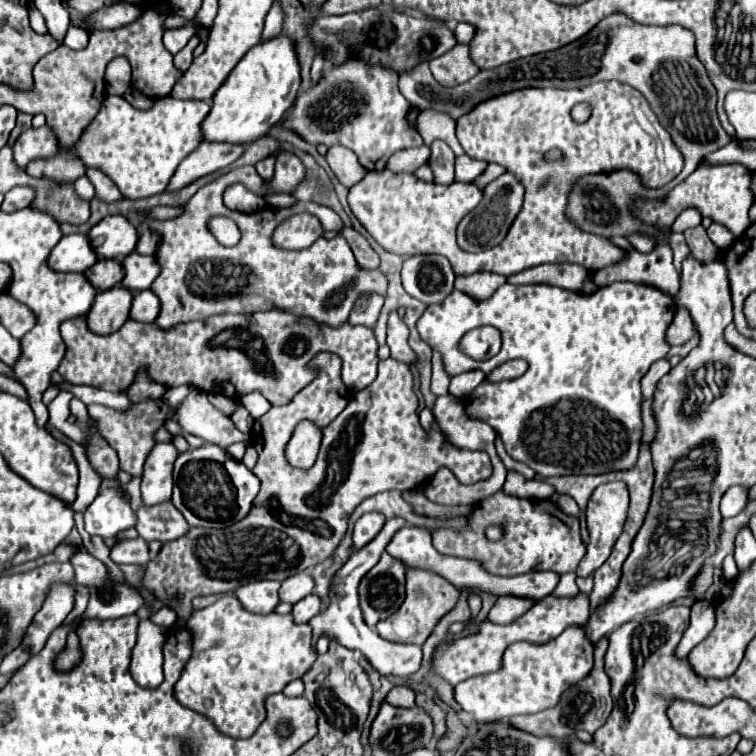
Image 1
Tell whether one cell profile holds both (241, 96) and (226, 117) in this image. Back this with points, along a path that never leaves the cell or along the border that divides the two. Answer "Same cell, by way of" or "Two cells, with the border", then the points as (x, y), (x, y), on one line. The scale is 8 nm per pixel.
Same cell, by way of (230, 109)

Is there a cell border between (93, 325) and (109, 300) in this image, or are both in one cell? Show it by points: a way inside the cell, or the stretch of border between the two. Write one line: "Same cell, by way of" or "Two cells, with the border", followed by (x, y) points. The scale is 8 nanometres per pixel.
Same cell, by way of (98, 313)

